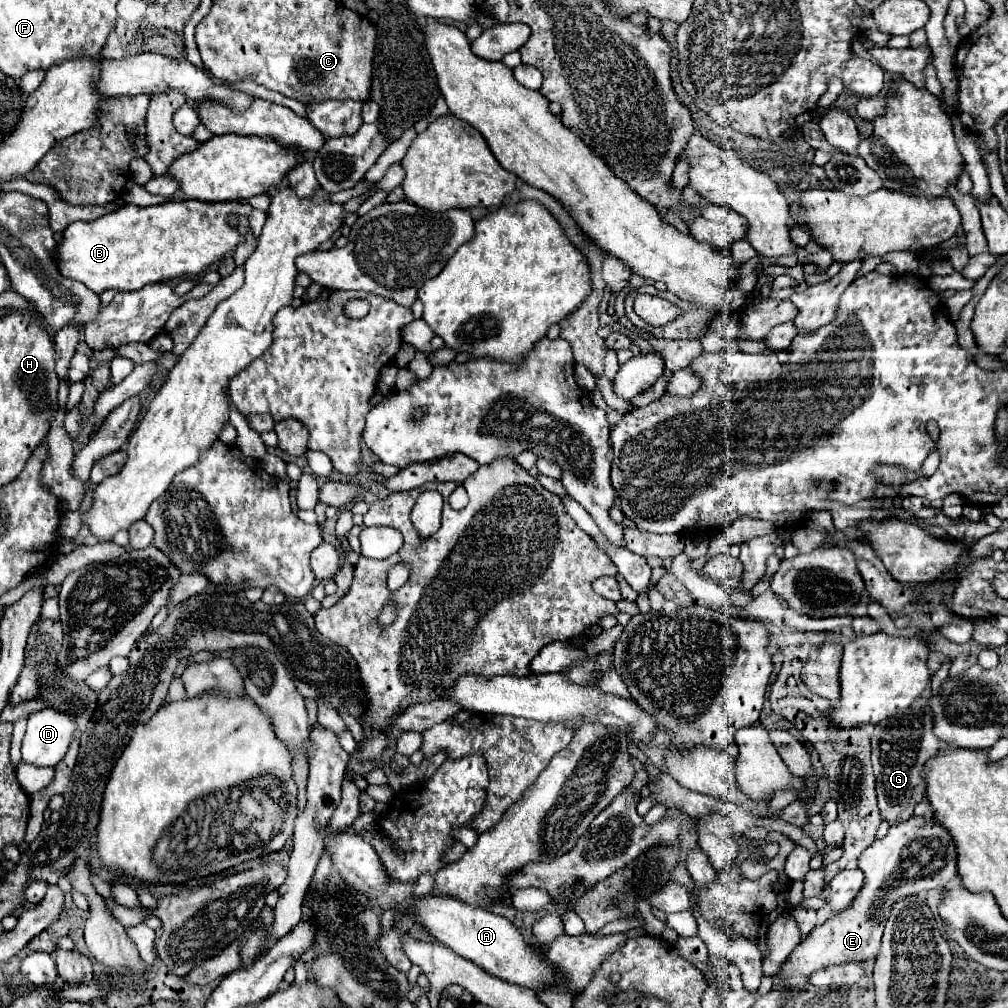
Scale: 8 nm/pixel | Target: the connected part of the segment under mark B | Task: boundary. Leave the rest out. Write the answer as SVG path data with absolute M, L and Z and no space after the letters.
M168 201L168 203L160 203L160 205L150 205L150 207L138 207L138 205L122 205L118 211L112 211L96 221L90 221L90 223L84 223L84 221L76 221L76 223L70 223L68 229L64 229L64 241L58 245L58 265L60 265L60 271L64 277L72 277L72 279L78 279L82 281L90 291L94 293L102 293L106 289L114 289L114 291L138 291L146 285L152 285L152 283L160 283L160 281L170 281L170 279L176 279L176 277L192 277L192 275L202 275L210 265L222 261L226 255L230 255L246 237L248 233L248 225L250 225L250 219L248 219L248 213L252 213L252 205L248 203L202 203L202 201Z

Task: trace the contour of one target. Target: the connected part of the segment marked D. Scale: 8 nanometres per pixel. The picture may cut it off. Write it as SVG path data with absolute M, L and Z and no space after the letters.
M50 707L32 713L22 741L22 761L36 767L56 767L68 751L74 729L68 715Z

